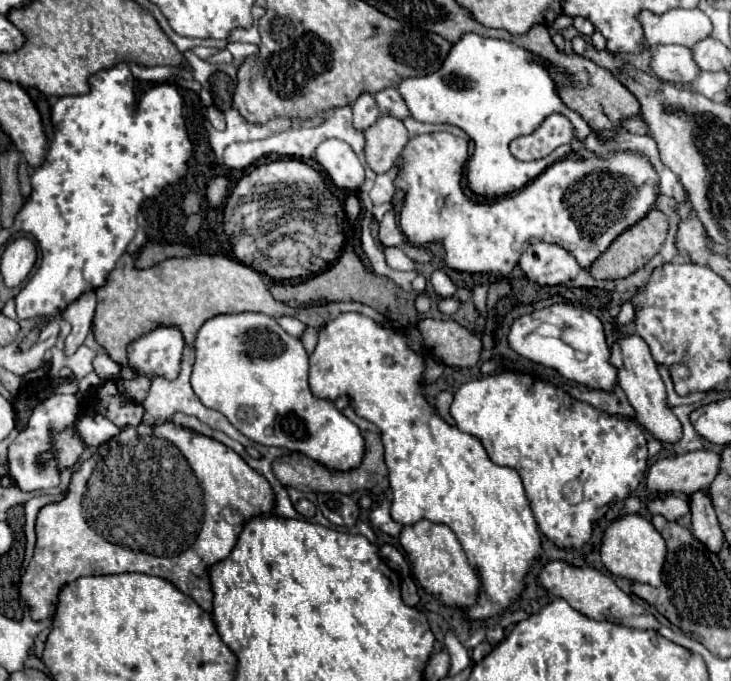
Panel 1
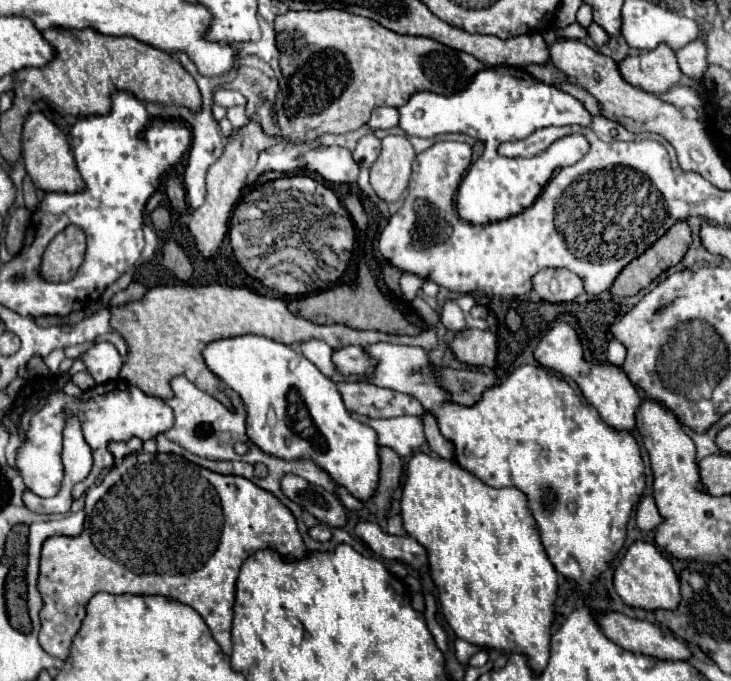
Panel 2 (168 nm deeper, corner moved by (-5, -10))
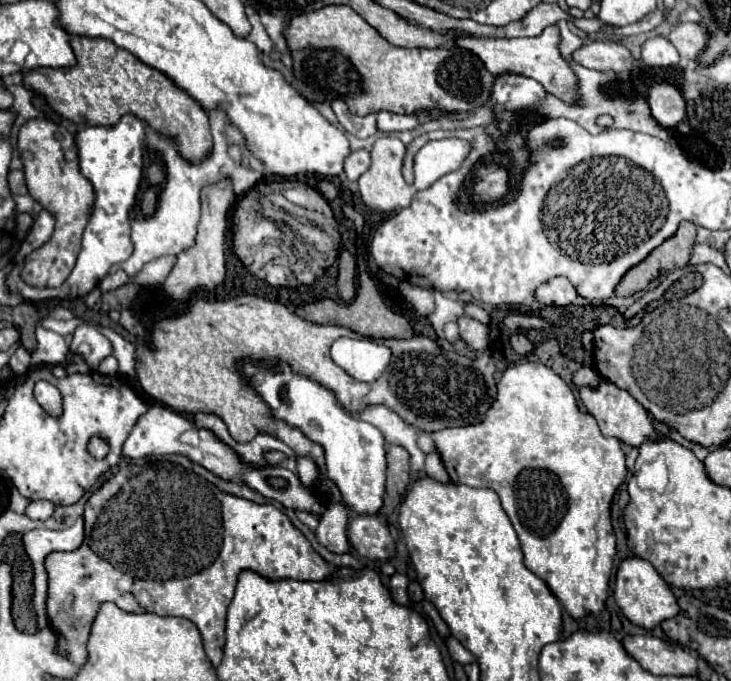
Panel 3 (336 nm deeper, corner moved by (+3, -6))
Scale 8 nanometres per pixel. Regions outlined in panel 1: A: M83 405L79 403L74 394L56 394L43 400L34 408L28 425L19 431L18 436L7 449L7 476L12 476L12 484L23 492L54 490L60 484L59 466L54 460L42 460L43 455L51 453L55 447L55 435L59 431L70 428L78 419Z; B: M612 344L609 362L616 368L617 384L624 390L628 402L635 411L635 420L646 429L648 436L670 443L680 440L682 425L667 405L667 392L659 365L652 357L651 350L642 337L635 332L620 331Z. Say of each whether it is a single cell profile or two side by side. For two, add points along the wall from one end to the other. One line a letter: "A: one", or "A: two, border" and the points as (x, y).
A: one
B: one

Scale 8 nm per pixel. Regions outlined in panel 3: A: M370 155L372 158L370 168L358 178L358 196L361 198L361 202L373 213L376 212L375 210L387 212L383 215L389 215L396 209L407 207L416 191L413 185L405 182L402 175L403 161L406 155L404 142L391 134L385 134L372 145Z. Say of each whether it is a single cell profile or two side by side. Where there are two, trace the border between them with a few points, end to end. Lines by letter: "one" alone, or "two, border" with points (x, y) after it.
A: one

